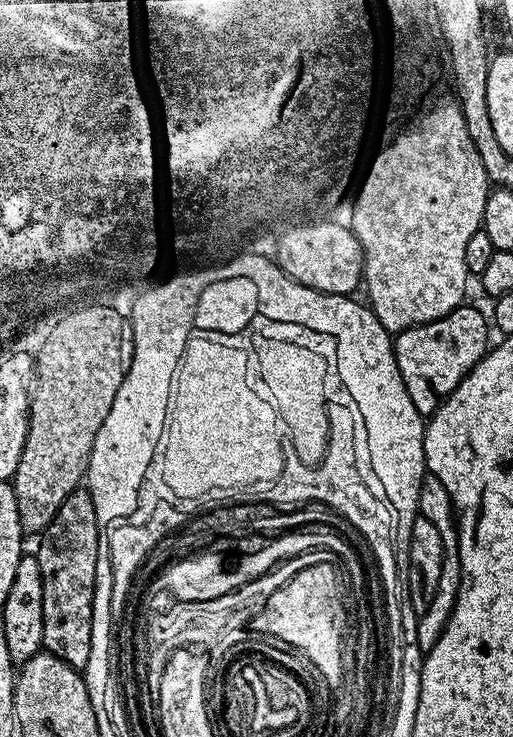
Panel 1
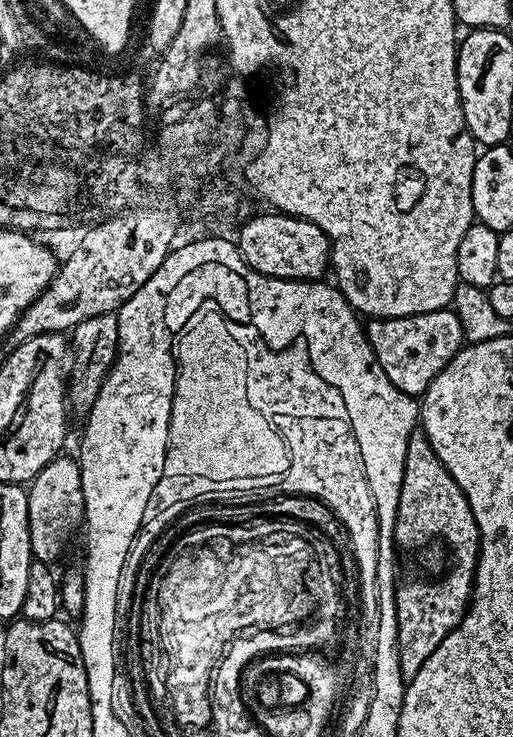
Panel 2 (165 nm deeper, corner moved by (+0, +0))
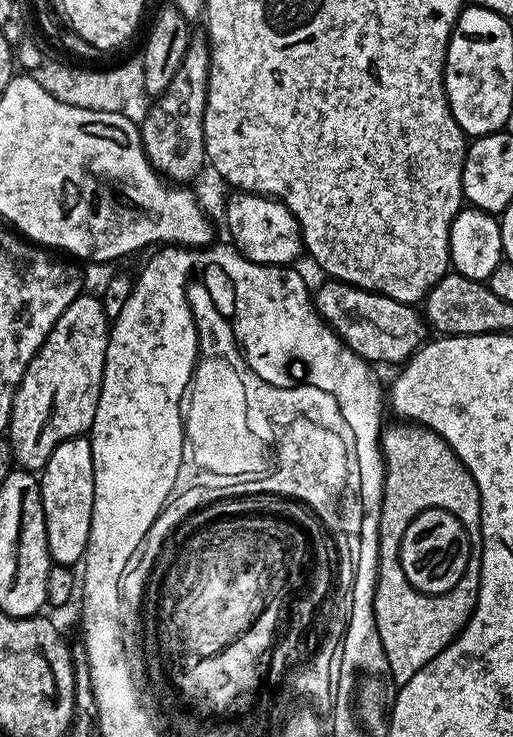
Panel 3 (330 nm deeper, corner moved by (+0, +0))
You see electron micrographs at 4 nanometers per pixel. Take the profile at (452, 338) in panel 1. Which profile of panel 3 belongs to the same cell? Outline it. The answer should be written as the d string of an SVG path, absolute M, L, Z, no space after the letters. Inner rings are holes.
M328 278L325 281L314 292L316 313L332 327L340 341L363 360L381 360L384 364L400 366L425 343L426 321L413 305L403 304L394 298L386 298L341 280Z

